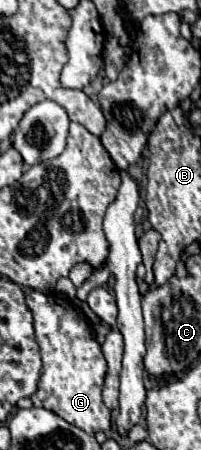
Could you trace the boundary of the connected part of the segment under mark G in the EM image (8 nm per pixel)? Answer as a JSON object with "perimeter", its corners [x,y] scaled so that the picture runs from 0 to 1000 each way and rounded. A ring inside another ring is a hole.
{"perimeter":[[[159,644],[129,653],[129,676],[169,698],[169,733],[219,804],[219,831],[199,840],[189,867],[159,876],[169,902],[279,916],[299,929],[438,964],[547,960],[547,911],[507,893],[527,800],[507,791],[498,764],[468,756],[458,724],[358,671],[269,653]]]}

